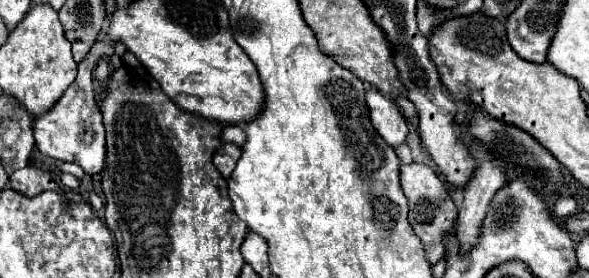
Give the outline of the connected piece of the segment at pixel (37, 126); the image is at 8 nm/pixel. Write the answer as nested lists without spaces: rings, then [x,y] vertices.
[[[99,40],[91,48],[85,62],[81,62],[81,70],[75,78],[75,82],[67,88],[63,98],[57,102],[57,106],[39,116],[33,124],[37,148],[43,156],[49,156],[59,162],[73,162],[79,164],[87,174],[99,174],[105,162],[105,130],[101,122],[101,110],[95,102],[95,90],[93,90],[93,66],[99,60],[101,54],[115,52],[115,42],[111,40]]]

